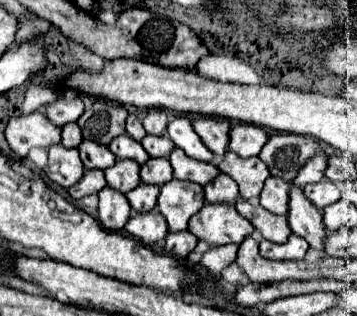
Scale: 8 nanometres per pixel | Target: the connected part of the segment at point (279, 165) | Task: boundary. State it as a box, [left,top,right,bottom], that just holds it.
[259,133,319,181]

